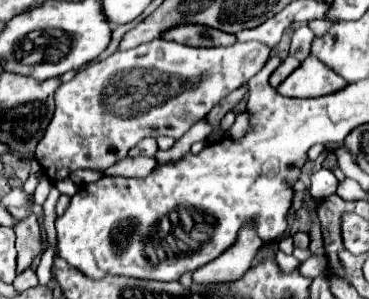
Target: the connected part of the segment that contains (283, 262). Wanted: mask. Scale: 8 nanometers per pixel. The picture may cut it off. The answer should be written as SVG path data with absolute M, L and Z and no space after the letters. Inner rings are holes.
M278 250L278 253L276 254L276 260L279 267L285 273L293 271L300 265L300 262L293 255L287 255L280 250Z

